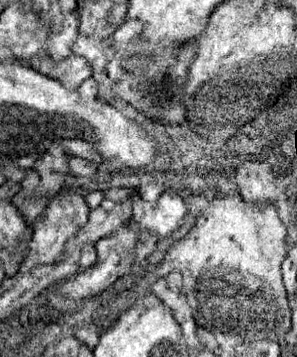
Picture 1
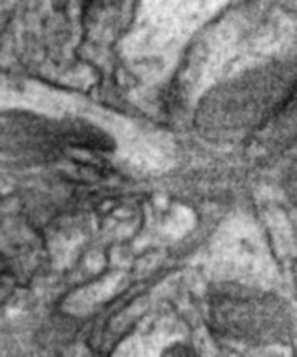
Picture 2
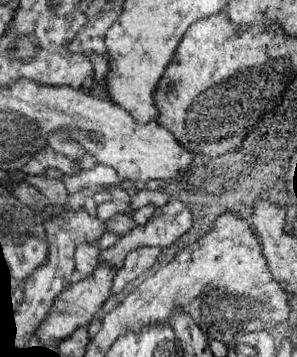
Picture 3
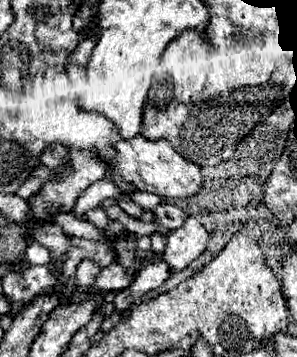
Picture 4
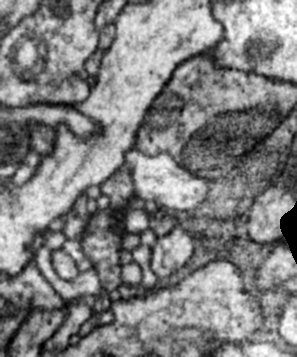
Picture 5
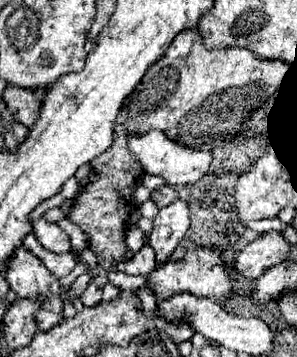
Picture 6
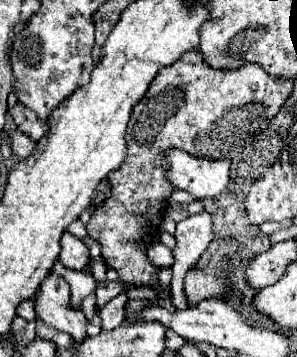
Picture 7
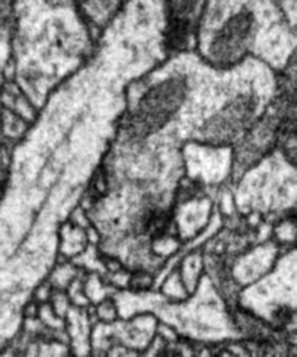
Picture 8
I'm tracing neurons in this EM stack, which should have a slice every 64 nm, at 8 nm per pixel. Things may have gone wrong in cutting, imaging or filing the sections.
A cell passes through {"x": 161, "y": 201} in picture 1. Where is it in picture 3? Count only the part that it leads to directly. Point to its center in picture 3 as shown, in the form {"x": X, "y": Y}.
{"x": 174, "y": 219}

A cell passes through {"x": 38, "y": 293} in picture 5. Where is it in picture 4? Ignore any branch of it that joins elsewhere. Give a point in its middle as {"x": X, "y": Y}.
{"x": 18, "y": 287}

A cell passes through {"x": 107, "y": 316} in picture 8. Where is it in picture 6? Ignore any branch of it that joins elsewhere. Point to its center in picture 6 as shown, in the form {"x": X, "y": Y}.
{"x": 94, "y": 294}

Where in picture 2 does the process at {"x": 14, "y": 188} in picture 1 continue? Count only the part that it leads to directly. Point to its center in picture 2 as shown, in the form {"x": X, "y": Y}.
{"x": 13, "y": 205}

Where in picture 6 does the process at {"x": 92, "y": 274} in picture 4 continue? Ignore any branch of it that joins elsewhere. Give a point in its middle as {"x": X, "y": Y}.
{"x": 51, "y": 235}

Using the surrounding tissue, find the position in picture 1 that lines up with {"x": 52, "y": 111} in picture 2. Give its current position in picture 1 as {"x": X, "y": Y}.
{"x": 43, "y": 103}

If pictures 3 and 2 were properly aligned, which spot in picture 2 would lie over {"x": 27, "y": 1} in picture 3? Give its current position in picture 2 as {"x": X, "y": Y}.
{"x": 34, "y": 0}

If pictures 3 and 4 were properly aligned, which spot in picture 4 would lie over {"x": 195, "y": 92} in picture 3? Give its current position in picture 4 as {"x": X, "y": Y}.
{"x": 190, "y": 98}

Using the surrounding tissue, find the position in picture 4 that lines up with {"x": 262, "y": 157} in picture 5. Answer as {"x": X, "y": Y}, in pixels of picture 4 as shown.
{"x": 257, "y": 140}

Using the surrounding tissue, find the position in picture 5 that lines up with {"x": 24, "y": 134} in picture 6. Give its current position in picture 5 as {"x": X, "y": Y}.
{"x": 31, "y": 158}

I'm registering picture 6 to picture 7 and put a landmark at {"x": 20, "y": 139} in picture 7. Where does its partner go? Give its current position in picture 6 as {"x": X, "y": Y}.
{"x": 5, "y": 120}

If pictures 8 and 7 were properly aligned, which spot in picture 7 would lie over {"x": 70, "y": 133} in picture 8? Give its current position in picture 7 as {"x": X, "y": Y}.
{"x": 74, "y": 146}

